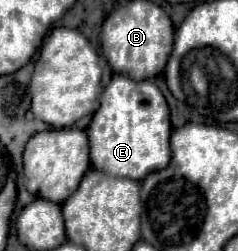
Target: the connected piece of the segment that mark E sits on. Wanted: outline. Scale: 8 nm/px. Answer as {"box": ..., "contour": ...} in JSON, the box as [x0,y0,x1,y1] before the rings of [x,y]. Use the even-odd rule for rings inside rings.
{"box":[87,75,171,181],"contour":[[[113,75],[101,95],[101,105],[91,119],[87,135],[93,169],[111,177],[141,181],[149,173],[165,169],[167,161],[171,161],[169,107],[163,93],[151,79],[133,81],[125,75]]]}

